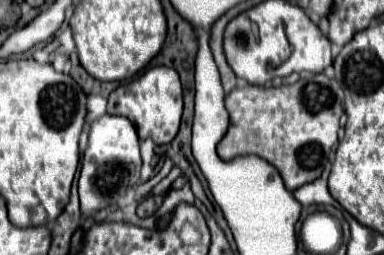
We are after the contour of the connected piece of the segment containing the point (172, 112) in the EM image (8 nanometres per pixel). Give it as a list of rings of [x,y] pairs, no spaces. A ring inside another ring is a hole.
[[[162,65],[150,67],[140,77],[120,85],[110,93],[108,113],[128,117],[134,123],[140,139],[152,139],[156,145],[170,143],[176,137],[182,119],[182,83],[178,73]]]

